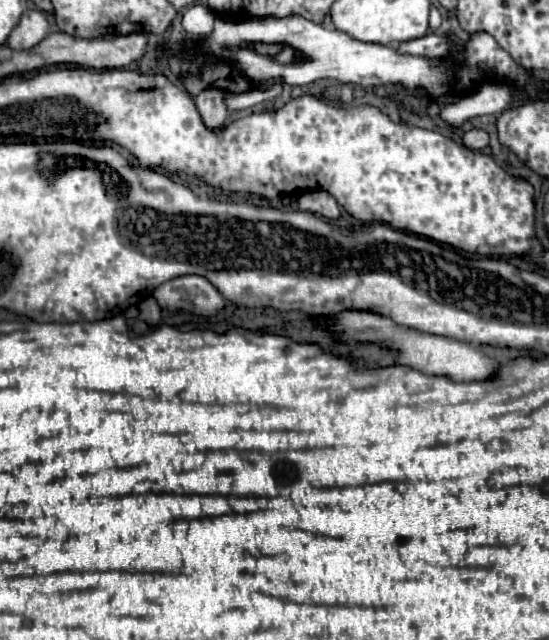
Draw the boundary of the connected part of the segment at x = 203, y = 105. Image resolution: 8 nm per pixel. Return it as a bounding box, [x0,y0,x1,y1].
[194,89,228,131]

